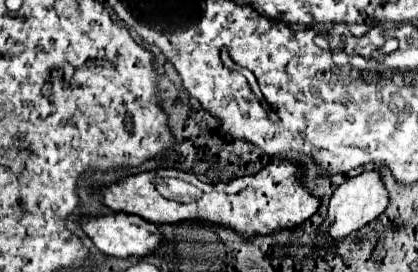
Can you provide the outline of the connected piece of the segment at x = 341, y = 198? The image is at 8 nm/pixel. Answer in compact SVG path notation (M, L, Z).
M364 172L356 178L350 178L348 182L340 184L338 190L332 194L328 204L328 216L320 224L320 232L328 234L332 242L342 240L344 236L350 236L352 232L358 232L366 224L370 224L378 214L382 214L388 206L388 192L376 172Z

